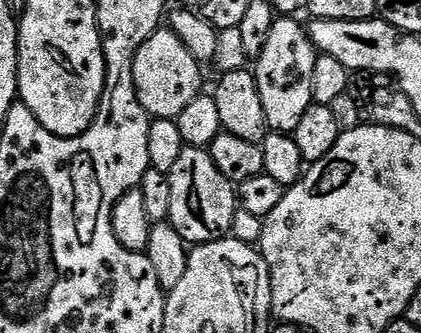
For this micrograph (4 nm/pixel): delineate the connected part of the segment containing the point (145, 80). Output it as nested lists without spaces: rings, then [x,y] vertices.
[[[158,28],[139,48],[133,65],[135,76],[135,92],[139,96],[139,104],[143,104],[145,111],[149,113],[150,119],[172,118],[176,119],[195,96],[203,92],[201,86],[202,63],[187,52],[187,44],[175,36],[175,32],[168,28]]]

